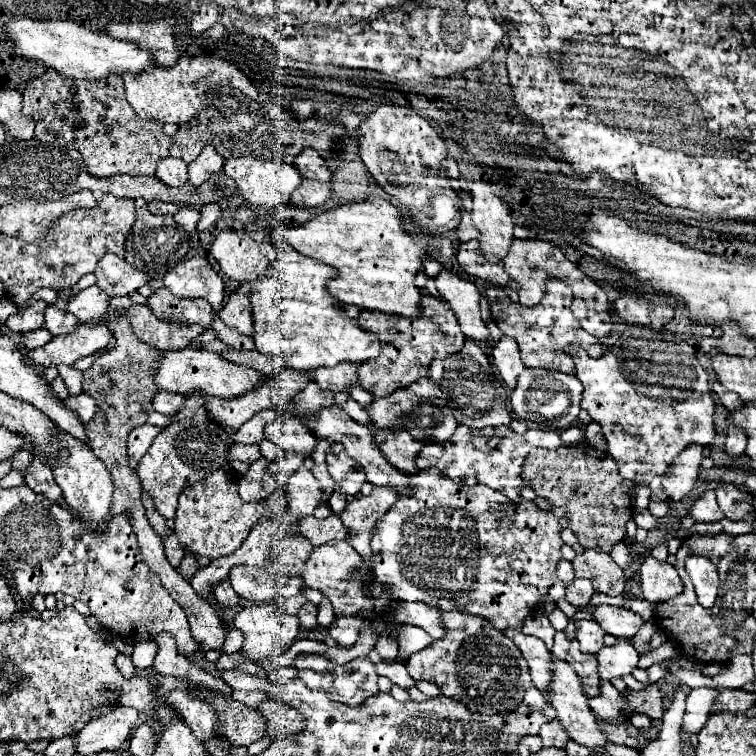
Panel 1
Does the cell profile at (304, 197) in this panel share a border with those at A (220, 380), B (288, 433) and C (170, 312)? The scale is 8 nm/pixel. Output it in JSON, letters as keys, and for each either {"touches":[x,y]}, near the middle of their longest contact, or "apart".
{"A":"apart","B":"apart","C":"apart"}

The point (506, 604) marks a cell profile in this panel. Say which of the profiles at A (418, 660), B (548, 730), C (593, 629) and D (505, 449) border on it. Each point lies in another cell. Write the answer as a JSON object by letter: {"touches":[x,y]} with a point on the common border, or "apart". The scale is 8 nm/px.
{"A":{"touches":[474,614]},"B":"apart","C":"apart","D":{"touches":[470,486]}}

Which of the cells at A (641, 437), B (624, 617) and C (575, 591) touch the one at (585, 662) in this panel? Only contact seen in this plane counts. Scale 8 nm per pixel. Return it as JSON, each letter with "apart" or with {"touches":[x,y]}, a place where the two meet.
{"A":"apart","B":"apart","C":"apart"}

